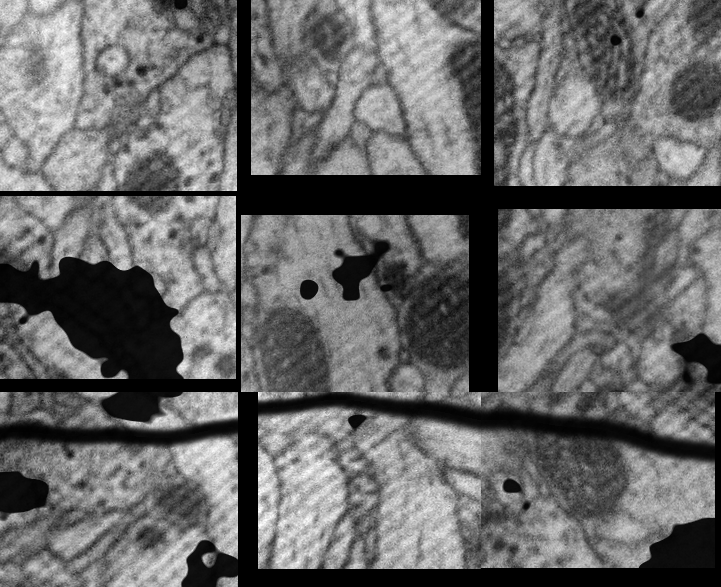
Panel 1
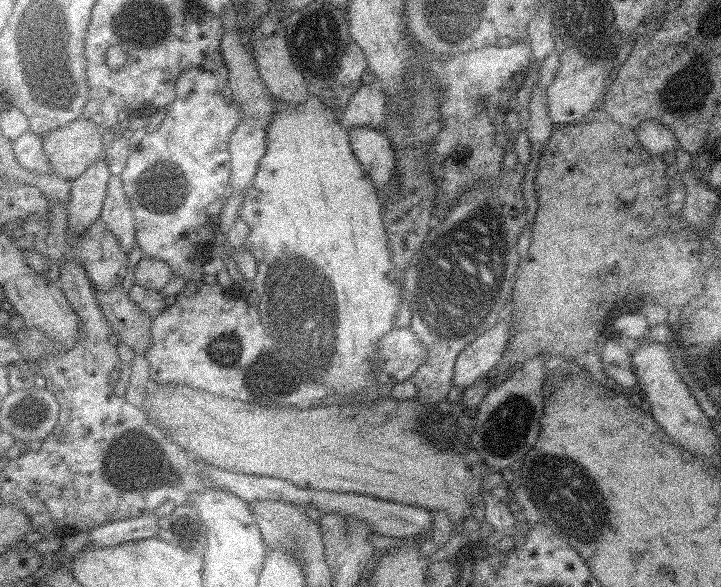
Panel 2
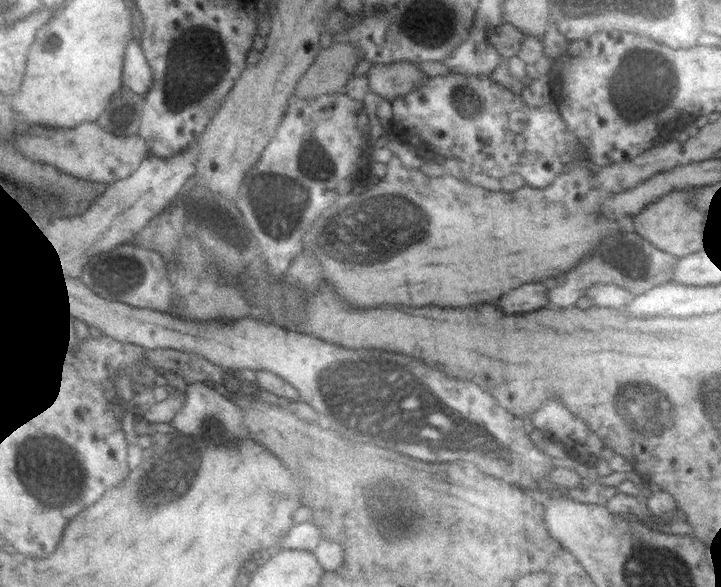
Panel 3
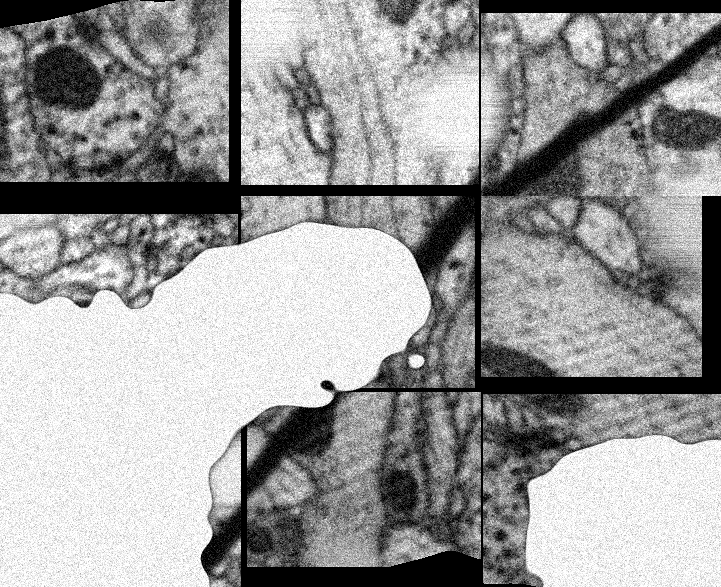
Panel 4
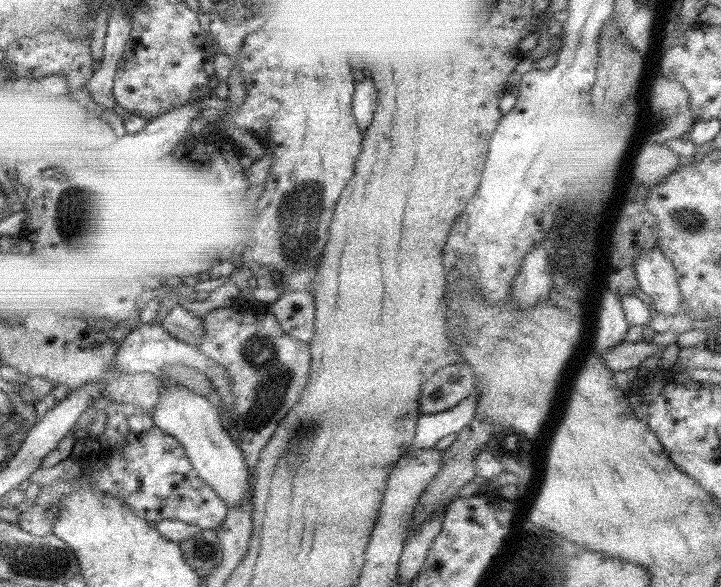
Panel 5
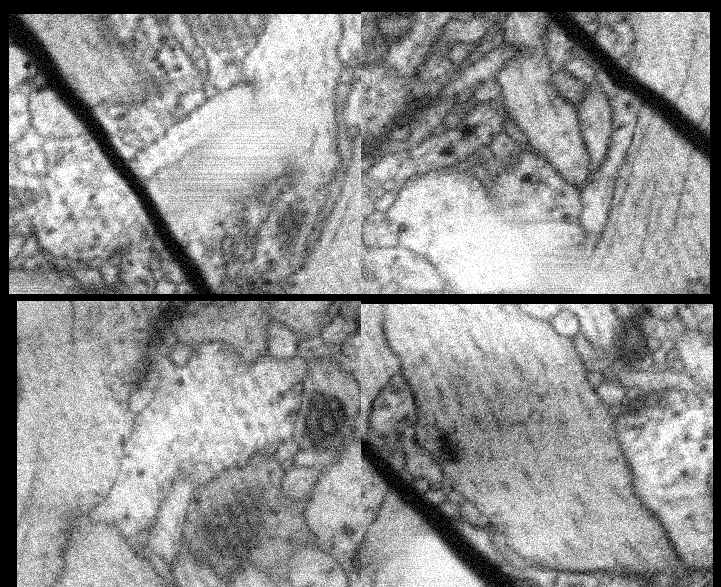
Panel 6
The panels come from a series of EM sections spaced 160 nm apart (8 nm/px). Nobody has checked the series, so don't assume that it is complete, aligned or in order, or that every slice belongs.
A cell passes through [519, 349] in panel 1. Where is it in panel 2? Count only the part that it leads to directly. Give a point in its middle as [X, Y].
[481, 357]

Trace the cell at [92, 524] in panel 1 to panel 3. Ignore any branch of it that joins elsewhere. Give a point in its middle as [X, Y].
[137, 76]

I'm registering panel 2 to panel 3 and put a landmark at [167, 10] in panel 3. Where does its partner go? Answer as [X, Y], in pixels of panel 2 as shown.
[83, 496]

